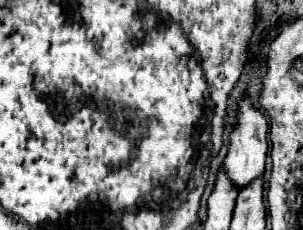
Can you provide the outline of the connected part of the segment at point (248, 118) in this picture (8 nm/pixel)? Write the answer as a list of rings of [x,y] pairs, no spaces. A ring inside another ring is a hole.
[[[243,97],[239,103],[239,123],[229,133],[229,153],[225,157],[225,173],[233,187],[239,191],[265,171],[265,157],[267,157],[267,123],[265,117],[251,105],[249,97]]]

